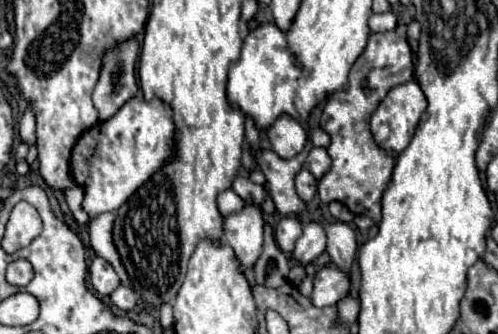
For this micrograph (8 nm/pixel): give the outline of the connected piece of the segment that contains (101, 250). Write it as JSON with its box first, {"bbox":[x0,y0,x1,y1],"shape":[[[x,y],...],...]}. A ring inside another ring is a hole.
{"bbox":[89,213,127,285],"shape":[[[103,213],[89,223],[91,247],[95,249],[97,255],[107,259],[115,267],[115,271],[121,277],[121,283],[127,285],[127,273],[123,273],[123,265],[119,261],[119,255],[115,253],[115,245],[111,245],[111,225],[113,225],[113,213]]]}

